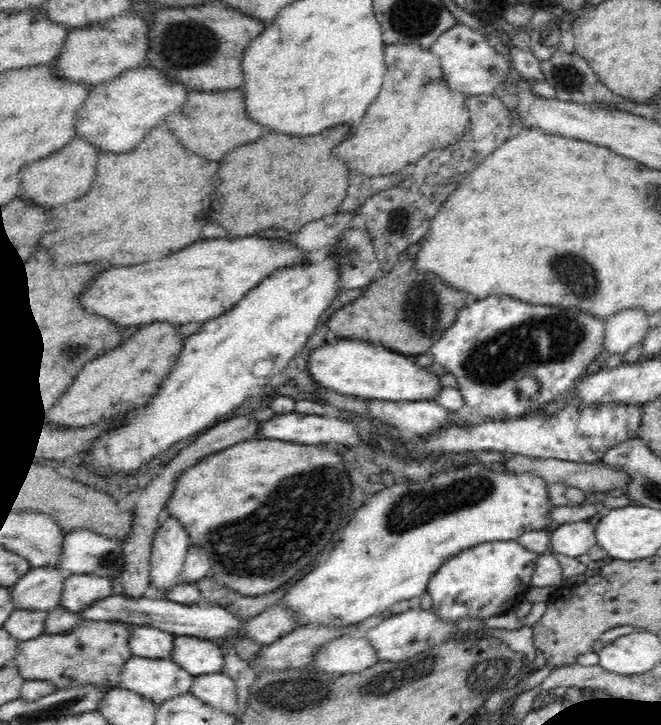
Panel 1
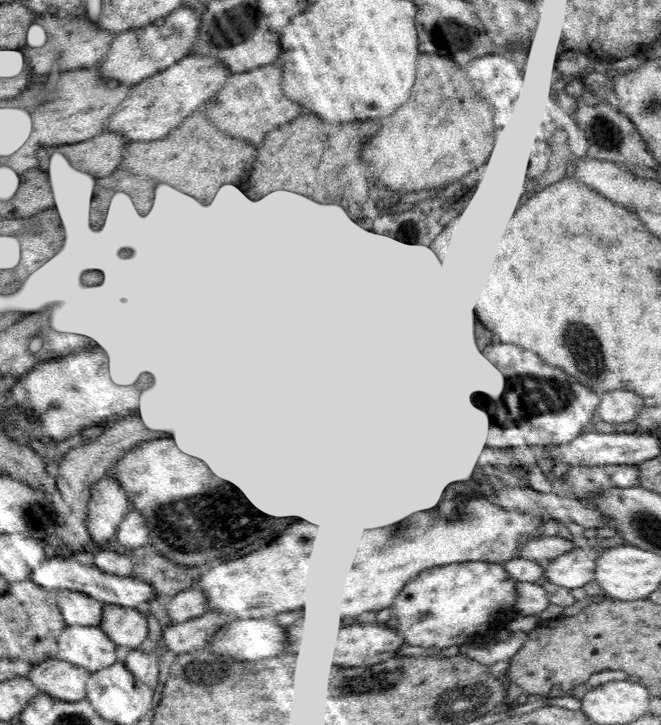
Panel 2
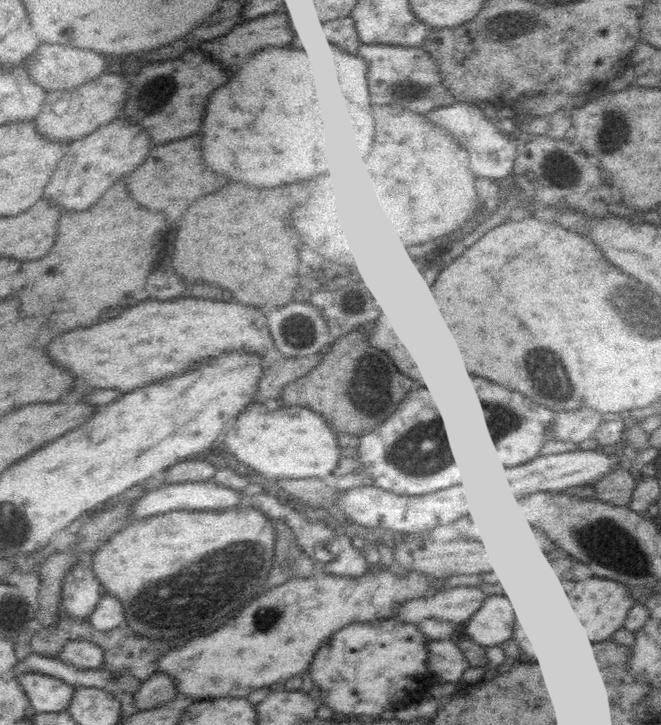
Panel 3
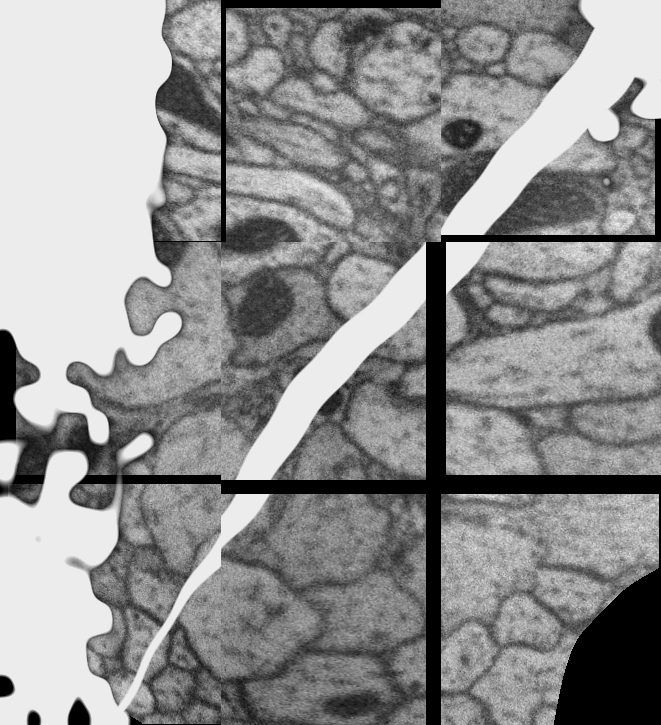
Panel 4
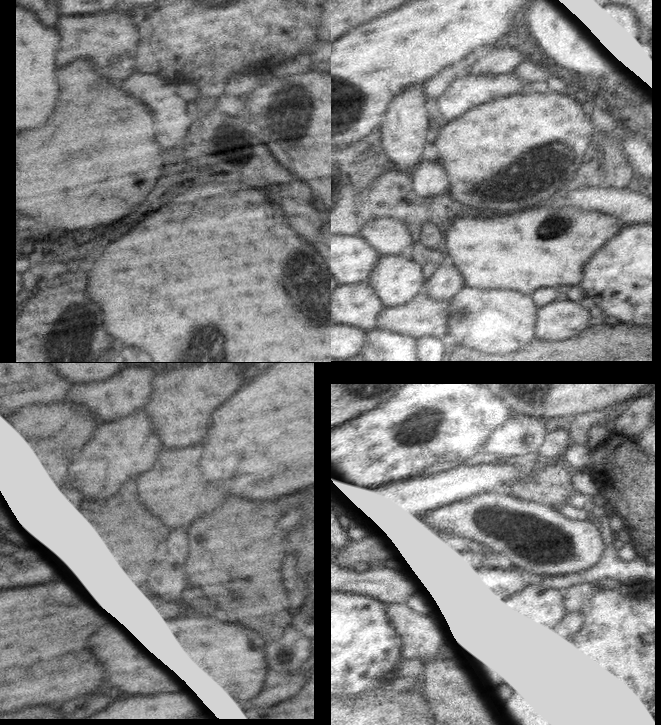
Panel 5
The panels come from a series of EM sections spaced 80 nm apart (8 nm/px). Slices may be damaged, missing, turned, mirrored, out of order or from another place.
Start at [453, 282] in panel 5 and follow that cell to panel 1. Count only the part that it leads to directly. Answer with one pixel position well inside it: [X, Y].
[270, 626]

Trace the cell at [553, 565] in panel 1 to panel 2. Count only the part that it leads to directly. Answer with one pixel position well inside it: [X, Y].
[532, 601]

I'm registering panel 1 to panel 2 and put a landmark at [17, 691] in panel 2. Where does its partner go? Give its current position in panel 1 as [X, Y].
[82, 724]

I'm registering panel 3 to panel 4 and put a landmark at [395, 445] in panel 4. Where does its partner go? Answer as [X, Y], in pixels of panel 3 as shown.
[199, 327]

